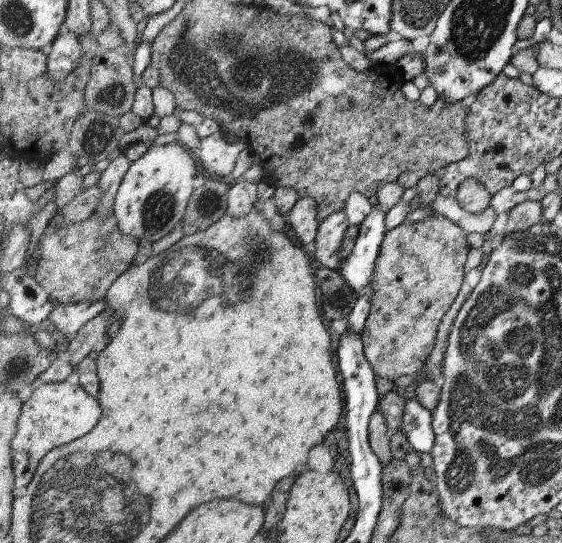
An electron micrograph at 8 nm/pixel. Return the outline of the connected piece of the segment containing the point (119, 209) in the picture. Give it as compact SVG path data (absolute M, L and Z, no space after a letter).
M180 144L151 147L144 158L133 163L115 200L114 212L121 232L143 243L154 244L168 236L184 220L184 210L190 204L196 172L198 170L192 156Z

